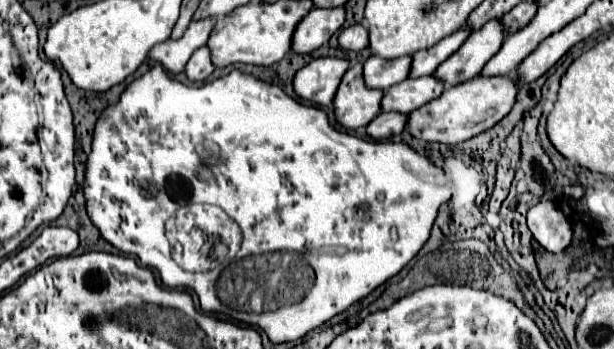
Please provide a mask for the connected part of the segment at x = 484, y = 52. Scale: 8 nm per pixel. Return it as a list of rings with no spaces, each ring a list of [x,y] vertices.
[[[489,20],[483,28],[473,30],[473,36],[469,36],[469,40],[465,40],[465,44],[453,56],[449,56],[441,68],[437,68],[435,76],[443,78],[447,86],[461,84],[473,76],[479,76],[483,66],[503,46],[505,38],[507,28],[501,24],[501,20]]]

